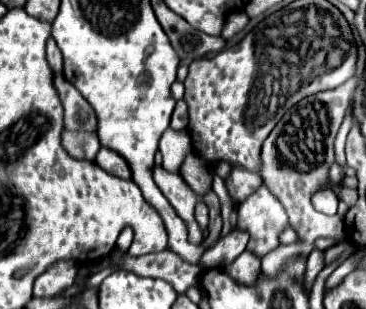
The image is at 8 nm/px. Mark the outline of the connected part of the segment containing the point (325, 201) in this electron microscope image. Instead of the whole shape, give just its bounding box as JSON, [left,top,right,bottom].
[313,192,339,216]

